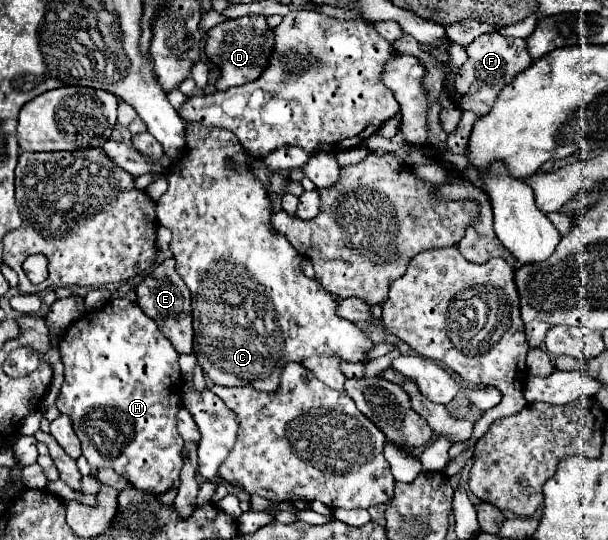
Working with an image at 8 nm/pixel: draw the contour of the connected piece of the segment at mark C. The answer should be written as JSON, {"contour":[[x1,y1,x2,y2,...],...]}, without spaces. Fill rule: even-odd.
{"contour":[[187,123,185,127,185,155,179,163,171,165,171,171,167,175,169,181,169,189,167,193,157,201,157,219,159,225,167,227,173,233,173,239,169,243,169,249,177,261,177,273,179,277,185,281,185,285,191,291,191,299,193,299,193,329,195,329,195,357,205,373,205,377,209,381,213,381,215,385,225,385,225,387,243,387,243,385,251,385,257,391,267,391,267,393,275,393,279,389,281,383,281,371,289,361,303,361,311,355,341,355,347,361,365,361,365,353,373,347,373,343,369,341,369,337,357,329,351,321,341,319,335,315,335,299,331,293,327,293,323,289,323,285,315,279,305,277,305,273,301,271,299,263,301,263,301,255,295,251,295,247,291,247,291,243,273,231,271,227,271,203,267,199,267,191,265,187,255,179,255,175,251,173,251,169,245,163,245,151,239,143,239,139,235,135,231,135,231,131,225,129,209,129,205,125,199,123],[227,157,231,157,235,161,235,169,227,167]]}

